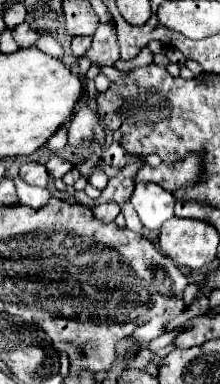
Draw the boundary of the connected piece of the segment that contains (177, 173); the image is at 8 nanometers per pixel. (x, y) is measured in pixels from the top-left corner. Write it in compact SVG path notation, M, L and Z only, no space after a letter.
M188 155L184 161L178 161L176 165L142 165L134 177L134 183L158 183L168 191L174 191L178 187L196 185L198 177L202 173L202 157L200 155Z

